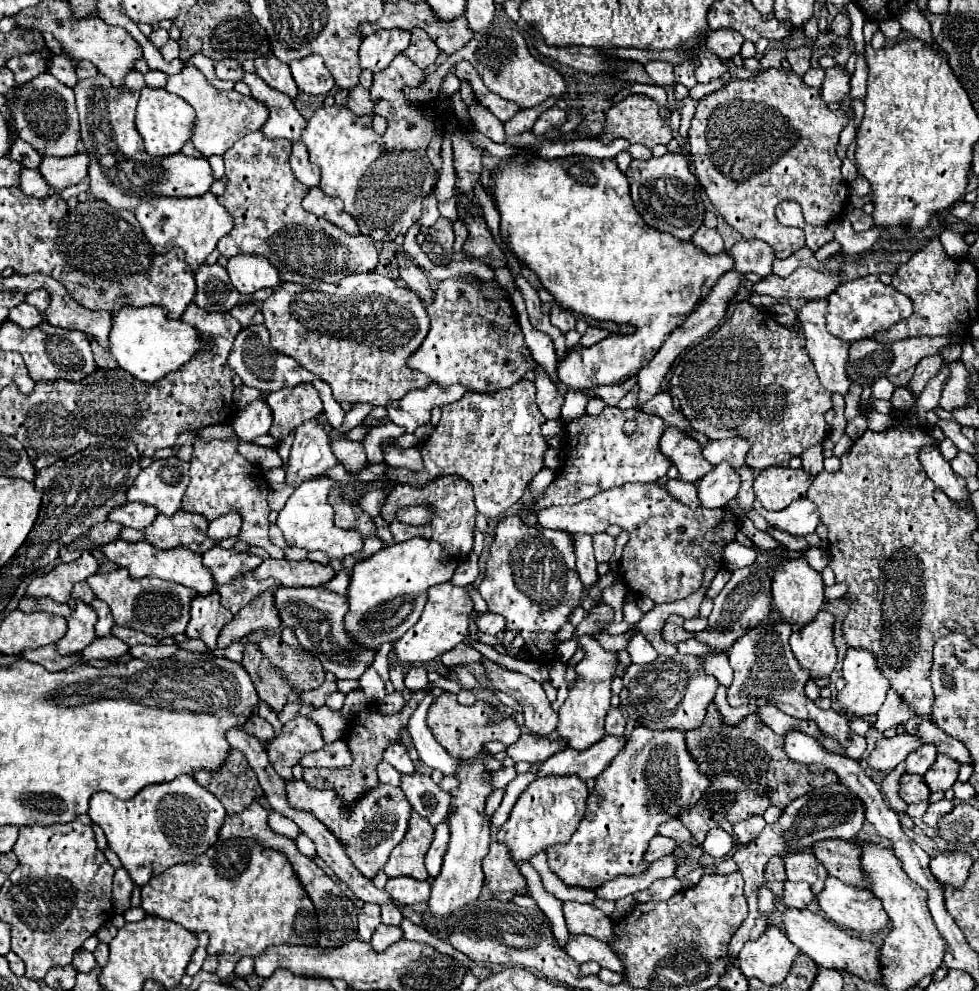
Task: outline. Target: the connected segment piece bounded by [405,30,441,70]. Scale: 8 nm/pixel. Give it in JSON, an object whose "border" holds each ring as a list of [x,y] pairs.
{"border":[[[415,30],[415,42],[411,42],[409,48],[405,50],[405,56],[409,56],[423,70],[429,68],[431,64],[435,64],[439,54],[441,54],[441,50],[437,48],[437,44],[429,38],[429,34],[425,30]]]}

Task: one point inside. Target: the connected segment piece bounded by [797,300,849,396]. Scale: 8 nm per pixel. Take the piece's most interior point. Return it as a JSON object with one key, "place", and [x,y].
{"place":[829,355]}

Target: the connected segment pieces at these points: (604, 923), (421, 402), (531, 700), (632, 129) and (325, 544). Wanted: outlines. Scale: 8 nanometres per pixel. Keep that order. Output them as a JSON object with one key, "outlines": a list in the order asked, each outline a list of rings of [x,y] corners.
{"outlines":[[[[565,902],[563,912],[571,934],[587,934],[607,944],[611,944],[617,938],[613,932],[613,920],[605,916],[601,910],[597,910],[593,904]]],[[[431,384],[429,388],[409,392],[409,396],[405,396],[405,400],[401,400],[403,416],[399,416],[399,426],[403,426],[407,432],[415,432],[415,428],[429,424],[433,406],[453,404],[455,400],[461,400],[467,392],[469,392],[469,388],[465,388],[461,384],[451,384],[445,388]]],[[[481,662],[493,688],[513,696],[523,706],[525,726],[537,736],[549,736],[557,728],[557,712],[551,708],[539,682],[519,672],[501,670],[495,662]]],[[[629,94],[625,100],[621,100],[617,106],[613,106],[607,112],[605,128],[597,136],[597,140],[601,140],[603,144],[609,144],[617,138],[625,138],[631,144],[643,144],[647,148],[653,148],[657,144],[669,144],[673,138],[673,132],[671,132],[671,126],[667,124],[667,120],[661,118],[659,106],[651,98],[647,98],[643,94]]],[[[331,478],[309,480],[291,494],[291,498],[287,500],[285,508],[279,512],[279,518],[277,518],[277,526],[283,530],[287,546],[299,546],[305,550],[321,550],[329,558],[339,558],[339,560],[363,550],[361,532],[353,534],[351,530],[341,530],[333,524],[333,506],[329,504],[327,494],[336,485],[346,484]]]]}

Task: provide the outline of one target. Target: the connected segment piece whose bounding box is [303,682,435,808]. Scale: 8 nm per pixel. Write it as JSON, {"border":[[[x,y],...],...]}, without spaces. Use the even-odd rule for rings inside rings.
{"border":[[[429,682],[427,688],[411,692],[411,700],[403,706],[401,712],[385,716],[377,710],[377,704],[367,702],[367,706],[349,722],[349,734],[345,738],[347,748],[353,756],[353,764],[349,768],[307,768],[305,770],[305,782],[313,788],[333,788],[337,792],[337,798],[351,808],[361,796],[365,796],[369,790],[379,786],[379,778],[377,778],[377,764],[383,760],[383,752],[389,744],[399,742],[401,744],[401,732],[407,728],[407,722],[411,718],[411,714],[417,710],[417,706],[421,704],[421,700],[433,690],[435,686]]]}

